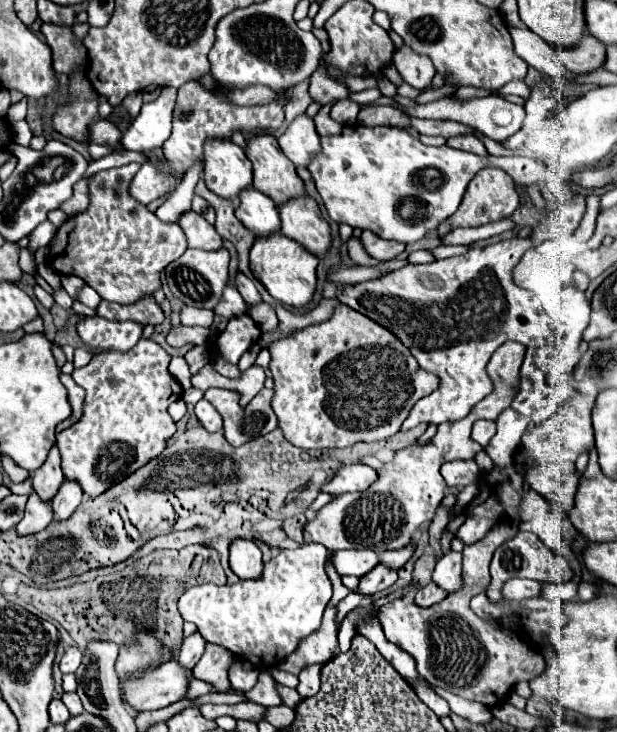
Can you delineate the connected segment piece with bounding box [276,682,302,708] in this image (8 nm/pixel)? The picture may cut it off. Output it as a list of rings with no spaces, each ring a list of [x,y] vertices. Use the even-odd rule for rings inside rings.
[[[276,682],[276,688],[278,688],[278,694],[280,694],[280,698],[282,698],[282,704],[286,704],[286,706],[290,706],[290,708],[296,708],[298,702],[302,700],[300,694],[298,694],[294,688],[286,688],[286,686],[282,686],[282,684],[278,684],[278,682]]]

